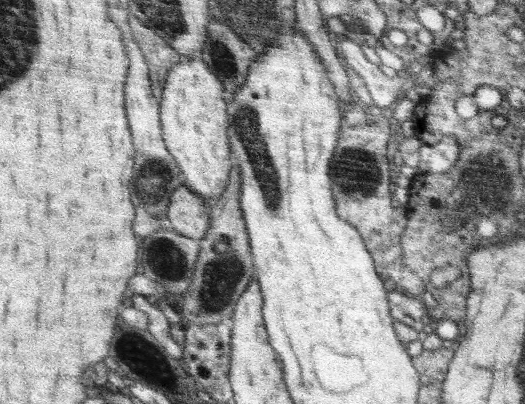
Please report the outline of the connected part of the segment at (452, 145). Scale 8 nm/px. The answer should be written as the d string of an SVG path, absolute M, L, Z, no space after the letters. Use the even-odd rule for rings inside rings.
M453 137L442 138L437 144L422 144L419 149L419 166L427 175L449 171L456 163L462 146Z

